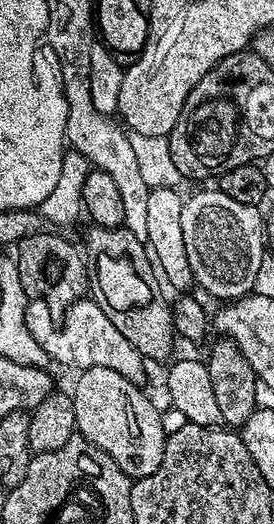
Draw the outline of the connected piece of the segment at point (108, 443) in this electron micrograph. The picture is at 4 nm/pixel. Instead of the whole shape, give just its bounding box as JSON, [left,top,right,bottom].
[71,366,166,480]

